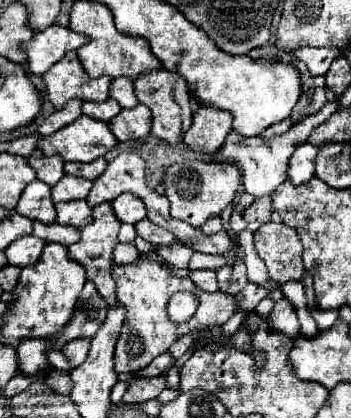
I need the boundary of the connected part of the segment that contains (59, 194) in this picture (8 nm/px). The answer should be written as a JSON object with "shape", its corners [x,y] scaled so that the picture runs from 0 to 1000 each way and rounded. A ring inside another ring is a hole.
{"shape":[[[185,419],[157,447],[151,447],[151,481],[208,481],[208,476],[242,476],[259,457],[259,433],[219,423],[219,419]]]}

